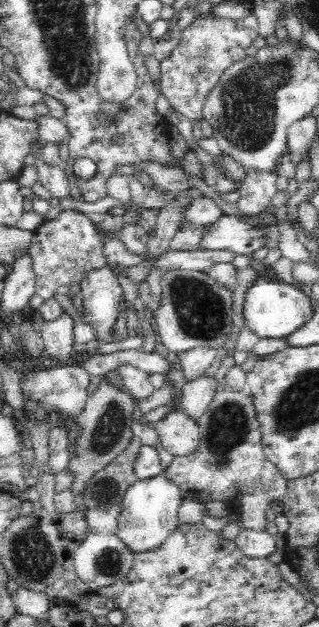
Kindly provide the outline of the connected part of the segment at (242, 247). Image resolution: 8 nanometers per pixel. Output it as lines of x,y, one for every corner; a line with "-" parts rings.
223,214
215,223
205,226
199,250
235,250
237,255
245,255
257,251
267,245
269,227
255,229
243,223
238,217

